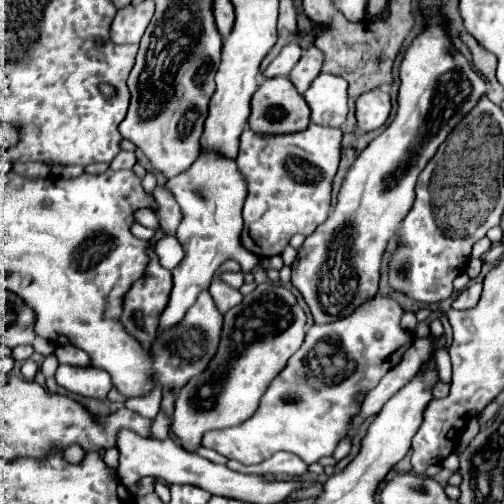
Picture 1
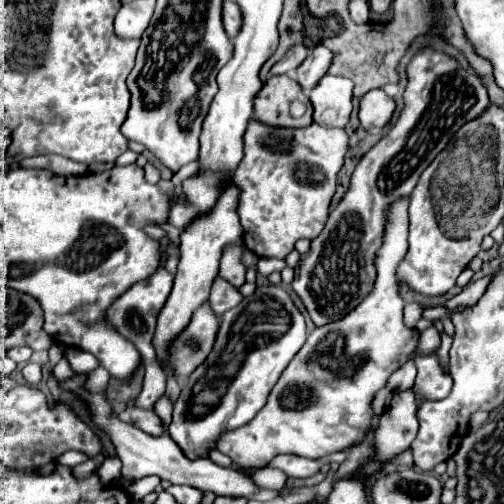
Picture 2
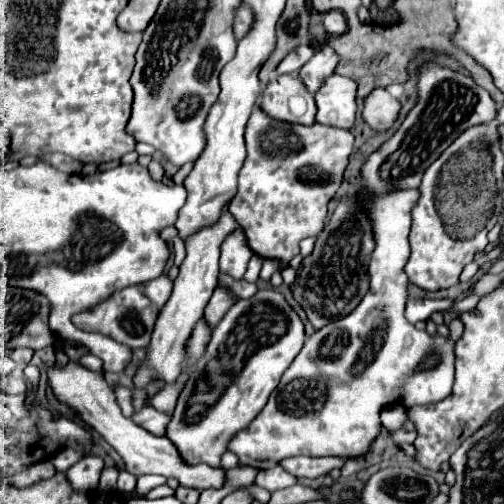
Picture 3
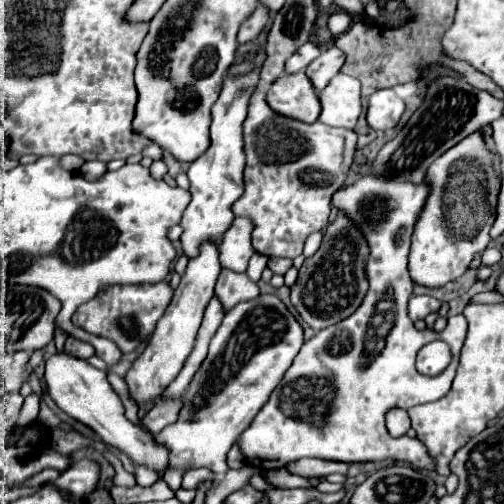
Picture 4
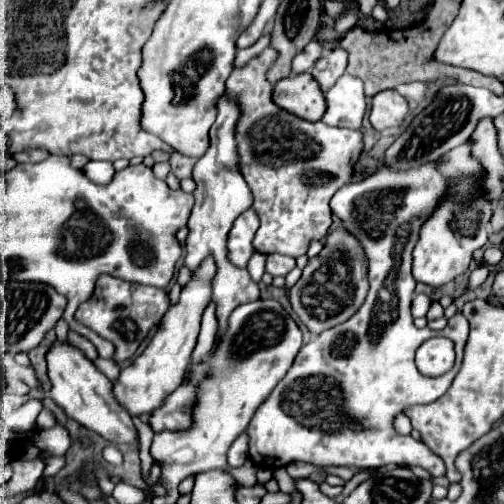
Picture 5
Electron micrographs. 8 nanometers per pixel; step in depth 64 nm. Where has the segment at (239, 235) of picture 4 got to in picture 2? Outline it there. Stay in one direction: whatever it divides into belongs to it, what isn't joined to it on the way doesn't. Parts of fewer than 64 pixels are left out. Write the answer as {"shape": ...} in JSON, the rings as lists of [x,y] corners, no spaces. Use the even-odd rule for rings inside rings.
{"shape":[[[242,242],[228,244],[228,248],[224,248],[224,256],[220,260],[222,278],[226,278],[232,286],[240,286],[245,283],[246,266],[242,262],[244,248]]]}

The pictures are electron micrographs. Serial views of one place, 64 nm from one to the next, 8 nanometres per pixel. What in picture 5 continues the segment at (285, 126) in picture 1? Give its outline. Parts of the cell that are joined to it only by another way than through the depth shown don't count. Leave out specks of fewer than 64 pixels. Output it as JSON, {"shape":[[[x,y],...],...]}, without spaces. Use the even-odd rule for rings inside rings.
{"shape":[[[312,74],[284,78],[274,86],[274,102],[298,118],[316,122],[326,112],[326,98]]]}

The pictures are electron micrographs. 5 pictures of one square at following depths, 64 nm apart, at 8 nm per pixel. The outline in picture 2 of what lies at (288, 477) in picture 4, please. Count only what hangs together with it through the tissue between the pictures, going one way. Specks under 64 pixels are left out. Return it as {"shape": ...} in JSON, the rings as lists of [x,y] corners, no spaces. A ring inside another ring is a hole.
{"shape":[[[262,468],[252,475],[252,479],[261,488],[281,490],[286,487],[288,476],[286,476],[282,470]]]}

